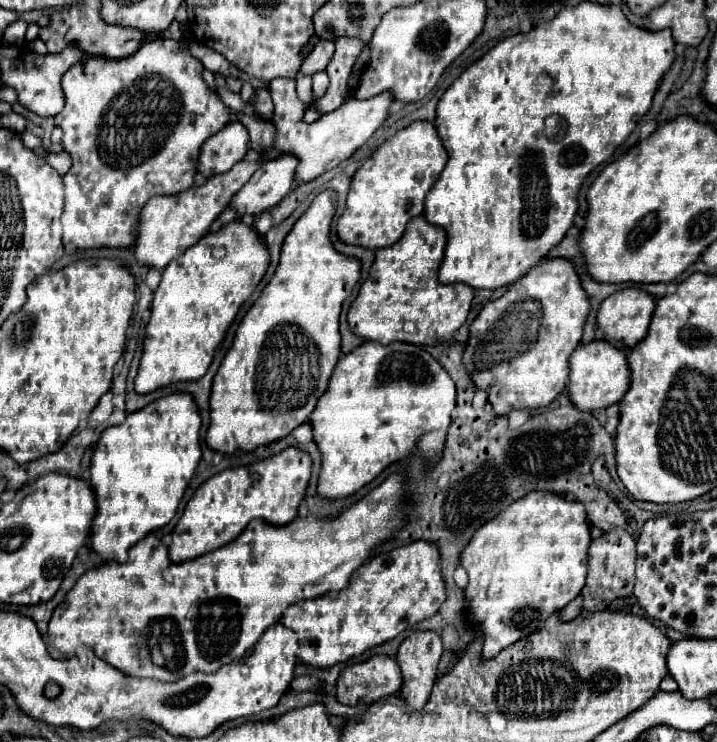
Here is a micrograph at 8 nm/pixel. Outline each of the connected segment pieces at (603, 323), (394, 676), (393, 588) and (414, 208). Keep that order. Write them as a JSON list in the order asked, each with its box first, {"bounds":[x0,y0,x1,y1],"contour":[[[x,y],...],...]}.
[{"bounds":[597,287,657,349],"contour":[[[637,287],[621,289],[621,291],[609,295],[601,303],[601,309],[597,315],[597,325],[605,333],[605,339],[609,343],[613,343],[619,349],[633,349],[647,335],[647,329],[649,329],[653,311],[655,311],[655,303],[657,303],[655,295],[651,295],[643,289],[637,289]]]},{"bounds":[335,655,403,705],"contour":[[[375,655],[363,663],[345,667],[337,679],[337,685],[335,685],[337,693],[335,695],[337,695],[339,703],[343,703],[343,705],[361,705],[361,703],[369,705],[369,703],[379,701],[381,697],[399,693],[401,683],[403,683],[403,675],[397,665],[397,659],[389,657],[389,655]]]},{"bounds":[281,541,445,667],"contour":[[[417,541],[369,559],[355,571],[349,587],[295,603],[285,611],[281,623],[285,623],[293,639],[299,641],[297,665],[331,667],[361,655],[365,649],[397,637],[409,625],[435,615],[443,601],[445,581],[441,579],[437,547],[433,547],[433,543]]]},{"bounds":[337,121,447,249],"contour":[[[415,121],[381,143],[357,169],[351,181],[345,213],[337,233],[345,243],[369,249],[393,245],[405,231],[409,219],[423,213],[423,201],[447,165],[447,151],[433,121]]]}]

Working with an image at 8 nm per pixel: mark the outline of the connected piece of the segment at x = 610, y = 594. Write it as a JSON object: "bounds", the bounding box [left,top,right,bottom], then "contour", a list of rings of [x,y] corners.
{"bounds":[581,529,635,611],"contour":[[[623,529],[603,533],[589,547],[589,573],[587,573],[587,583],[581,591],[585,599],[583,611],[605,609],[613,599],[631,595],[633,585],[635,585],[635,539]]]}

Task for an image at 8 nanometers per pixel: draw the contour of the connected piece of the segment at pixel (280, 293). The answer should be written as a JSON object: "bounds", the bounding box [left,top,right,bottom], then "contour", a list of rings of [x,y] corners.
{"bounds":[207,189,361,455],"contour":[[[325,189],[297,219],[297,223],[285,237],[281,261],[275,275],[239,323],[233,345],[227,351],[217,375],[213,377],[211,425],[207,431],[207,445],[219,453],[231,455],[237,449],[253,451],[259,445],[269,445],[277,439],[287,437],[293,427],[309,419],[319,397],[329,385],[329,379],[341,355],[341,305],[361,279],[361,261],[355,257],[347,257],[333,247],[331,221],[335,209],[337,191]]]}

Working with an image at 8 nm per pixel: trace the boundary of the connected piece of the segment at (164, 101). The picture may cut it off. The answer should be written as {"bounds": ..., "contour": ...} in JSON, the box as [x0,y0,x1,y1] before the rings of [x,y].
{"bounds":[55,39,231,253],"contour":[[[155,39],[147,41],[141,45],[141,49],[129,57],[123,59],[107,59],[107,57],[85,57],[83,61],[75,63],[63,77],[63,91],[65,91],[65,107],[61,113],[55,115],[55,123],[63,129],[63,149],[71,155],[73,165],[69,173],[63,177],[65,183],[65,209],[61,215],[61,227],[63,227],[63,247],[67,253],[73,253],[77,249],[91,249],[91,247],[127,247],[135,241],[137,237],[137,227],[139,227],[139,215],[143,205],[153,197],[153,195],[171,195],[189,189],[195,185],[197,177],[197,159],[201,145],[221,131],[229,119],[231,119],[231,109],[223,103],[221,95],[217,89],[209,89],[201,77],[203,65],[199,59],[195,59],[187,45],[175,39]]]}

